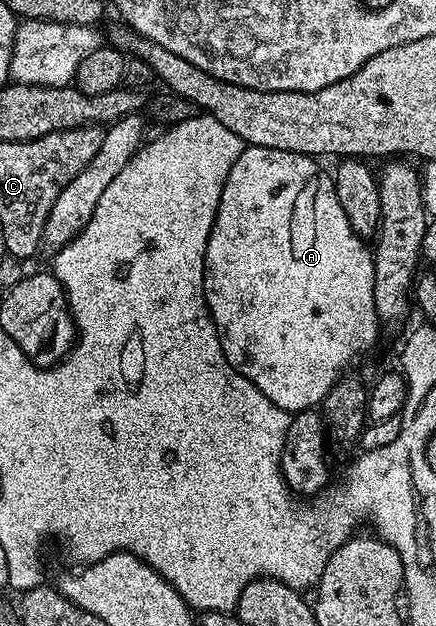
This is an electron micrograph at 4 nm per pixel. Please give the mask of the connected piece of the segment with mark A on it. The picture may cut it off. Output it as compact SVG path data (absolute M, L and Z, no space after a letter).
M250 145L235 159L235 167L231 167L231 175L227 175L227 183L223 187L223 195L219 199L219 211L215 215L215 223L211 227L211 235L205 252L205 298L209 313L219 333L219 343L223 347L223 355L227 363L243 374L275 407L289 414L301 413L305 409L320 406L324 402L327 391L346 372L353 357L360 353L369 353L377 336L383 332L383 326L377 317L375 307L375 267L373 266L373 250L360 237L351 231L351 223L347 223L347 215L343 215L343 207L339 207L339 195L335 195L333 178L328 172L320 169L318 162L312 157L291 151L279 151L271 147Z

